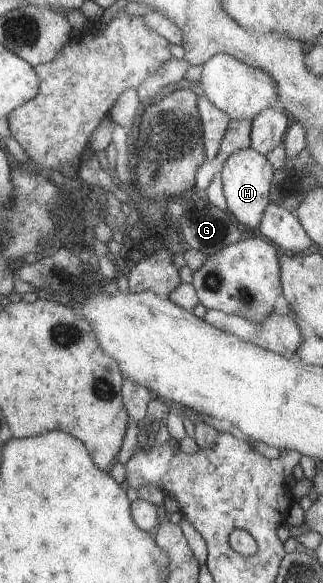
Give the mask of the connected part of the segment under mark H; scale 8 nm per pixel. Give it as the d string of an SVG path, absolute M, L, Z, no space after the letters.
M250 147L234 150L222 164L220 170L221 186L227 210L236 220L248 229L256 229L260 225L265 207L269 205L269 193L272 188L275 169L265 156Z

